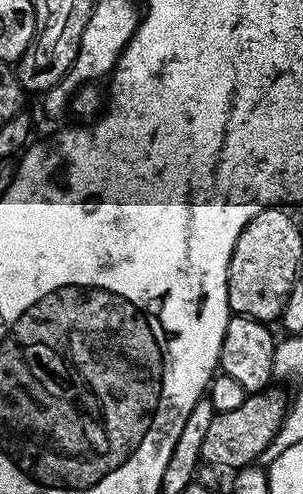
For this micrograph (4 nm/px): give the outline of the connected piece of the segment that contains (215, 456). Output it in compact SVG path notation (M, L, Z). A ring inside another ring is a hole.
M266 389L246 394L243 405L239 405L239 409L227 409L214 414L201 450L201 458L206 464L210 463L213 467L240 469L256 464L260 460L267 445L271 445L275 433L279 433L287 410L287 395L285 399L283 392L273 390Z

